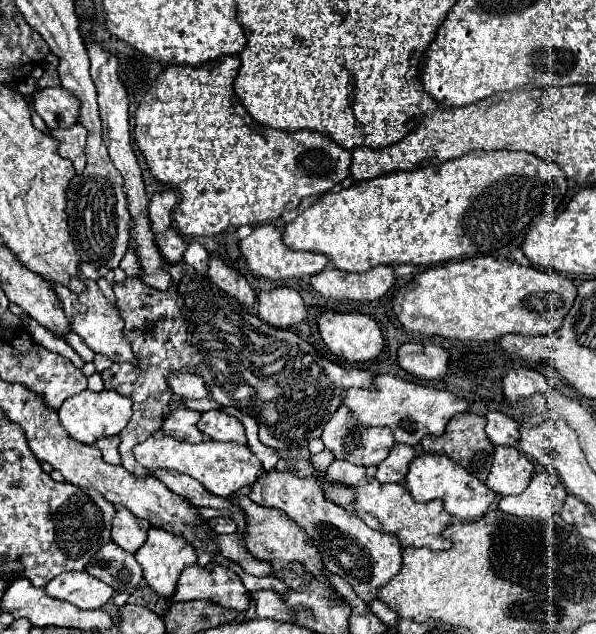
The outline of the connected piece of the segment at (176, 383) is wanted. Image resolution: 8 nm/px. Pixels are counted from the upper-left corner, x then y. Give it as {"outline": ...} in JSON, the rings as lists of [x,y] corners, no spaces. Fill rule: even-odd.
{"outline":[[[171,375],[171,389],[181,399],[205,399],[209,397],[209,389],[197,375]]]}

